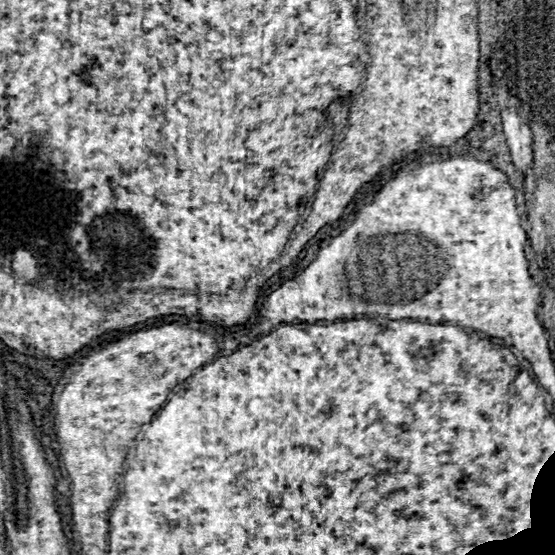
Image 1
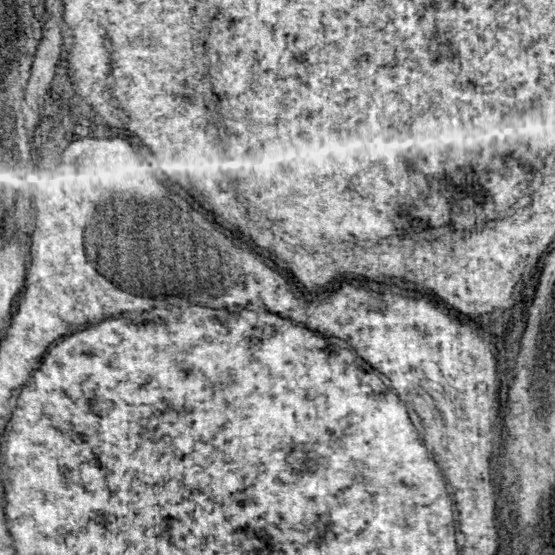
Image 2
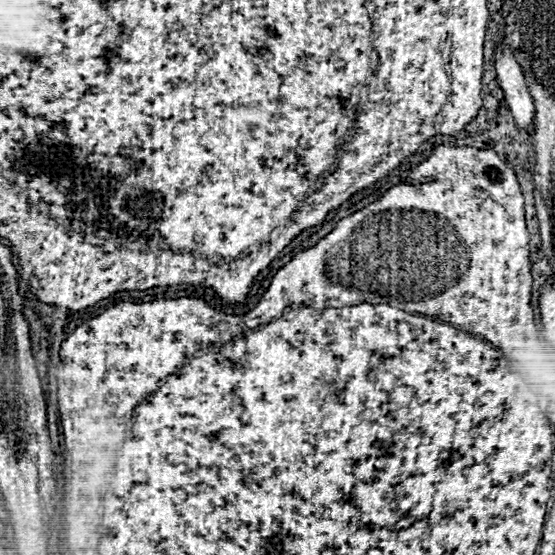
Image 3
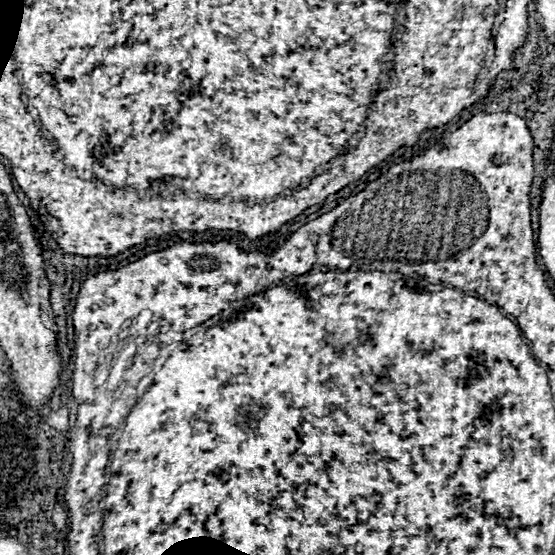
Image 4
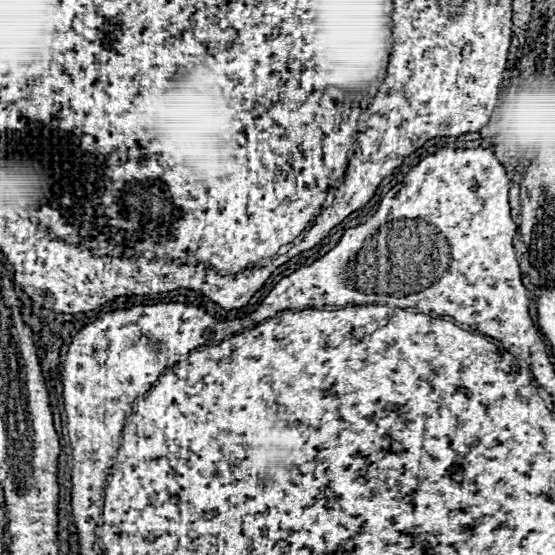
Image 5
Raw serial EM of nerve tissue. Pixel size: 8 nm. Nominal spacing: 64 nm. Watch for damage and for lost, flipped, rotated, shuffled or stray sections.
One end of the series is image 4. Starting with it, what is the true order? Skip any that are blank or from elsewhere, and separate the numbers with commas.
4, 2, 3, 5, 1

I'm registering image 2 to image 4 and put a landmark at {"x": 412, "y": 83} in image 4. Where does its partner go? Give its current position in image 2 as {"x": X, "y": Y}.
{"x": 193, "y": 107}

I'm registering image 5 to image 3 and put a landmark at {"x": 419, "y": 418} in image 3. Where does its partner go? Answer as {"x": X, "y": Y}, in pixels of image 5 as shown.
{"x": 418, "y": 416}

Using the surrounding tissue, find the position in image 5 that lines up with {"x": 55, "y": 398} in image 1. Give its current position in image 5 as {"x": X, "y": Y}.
{"x": 68, "y": 358}

